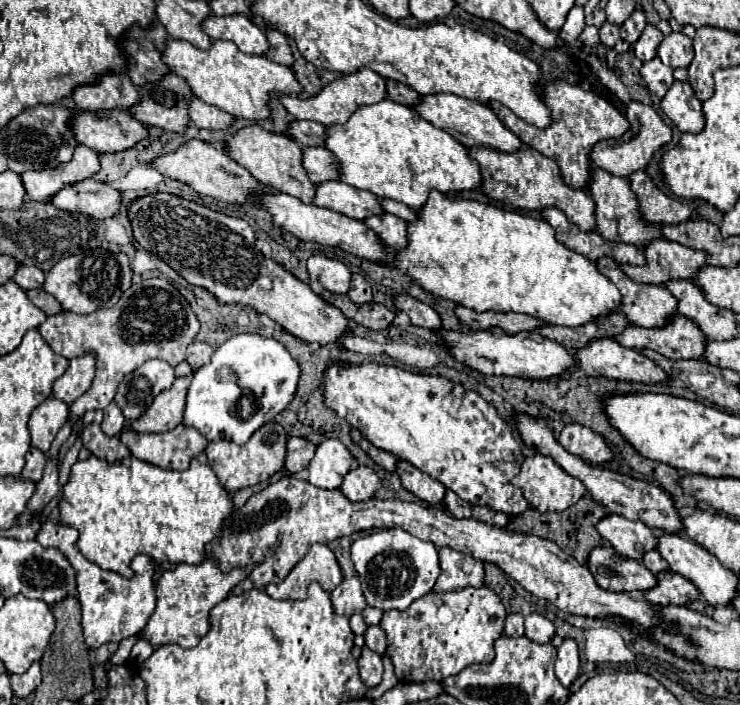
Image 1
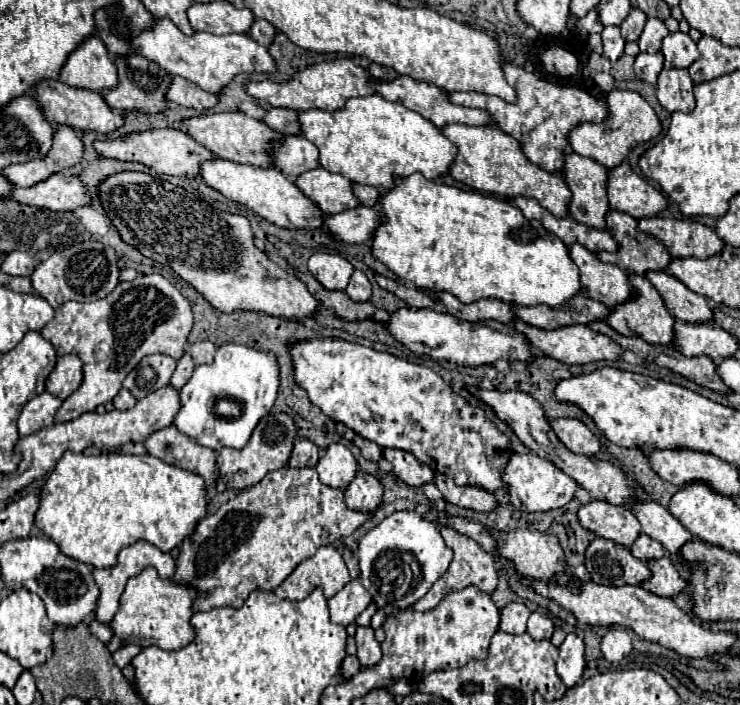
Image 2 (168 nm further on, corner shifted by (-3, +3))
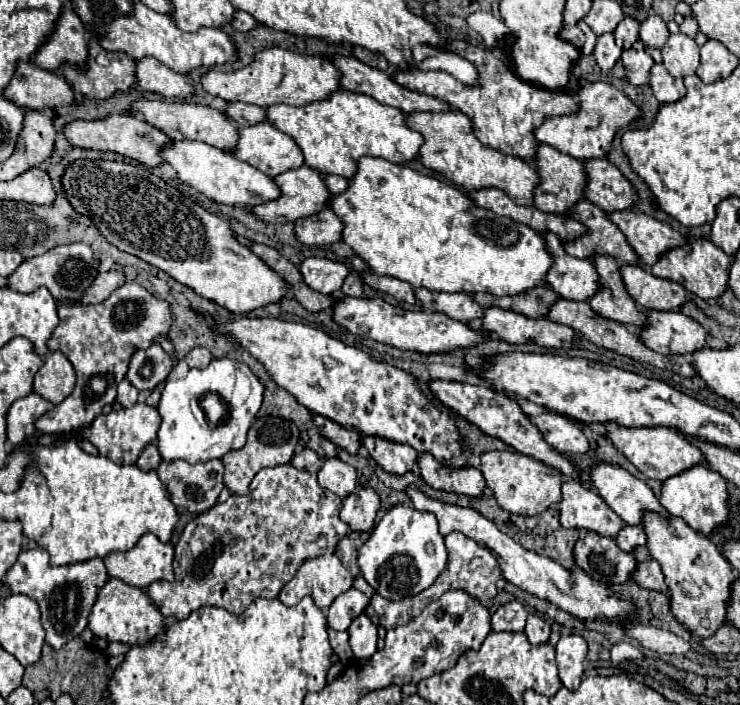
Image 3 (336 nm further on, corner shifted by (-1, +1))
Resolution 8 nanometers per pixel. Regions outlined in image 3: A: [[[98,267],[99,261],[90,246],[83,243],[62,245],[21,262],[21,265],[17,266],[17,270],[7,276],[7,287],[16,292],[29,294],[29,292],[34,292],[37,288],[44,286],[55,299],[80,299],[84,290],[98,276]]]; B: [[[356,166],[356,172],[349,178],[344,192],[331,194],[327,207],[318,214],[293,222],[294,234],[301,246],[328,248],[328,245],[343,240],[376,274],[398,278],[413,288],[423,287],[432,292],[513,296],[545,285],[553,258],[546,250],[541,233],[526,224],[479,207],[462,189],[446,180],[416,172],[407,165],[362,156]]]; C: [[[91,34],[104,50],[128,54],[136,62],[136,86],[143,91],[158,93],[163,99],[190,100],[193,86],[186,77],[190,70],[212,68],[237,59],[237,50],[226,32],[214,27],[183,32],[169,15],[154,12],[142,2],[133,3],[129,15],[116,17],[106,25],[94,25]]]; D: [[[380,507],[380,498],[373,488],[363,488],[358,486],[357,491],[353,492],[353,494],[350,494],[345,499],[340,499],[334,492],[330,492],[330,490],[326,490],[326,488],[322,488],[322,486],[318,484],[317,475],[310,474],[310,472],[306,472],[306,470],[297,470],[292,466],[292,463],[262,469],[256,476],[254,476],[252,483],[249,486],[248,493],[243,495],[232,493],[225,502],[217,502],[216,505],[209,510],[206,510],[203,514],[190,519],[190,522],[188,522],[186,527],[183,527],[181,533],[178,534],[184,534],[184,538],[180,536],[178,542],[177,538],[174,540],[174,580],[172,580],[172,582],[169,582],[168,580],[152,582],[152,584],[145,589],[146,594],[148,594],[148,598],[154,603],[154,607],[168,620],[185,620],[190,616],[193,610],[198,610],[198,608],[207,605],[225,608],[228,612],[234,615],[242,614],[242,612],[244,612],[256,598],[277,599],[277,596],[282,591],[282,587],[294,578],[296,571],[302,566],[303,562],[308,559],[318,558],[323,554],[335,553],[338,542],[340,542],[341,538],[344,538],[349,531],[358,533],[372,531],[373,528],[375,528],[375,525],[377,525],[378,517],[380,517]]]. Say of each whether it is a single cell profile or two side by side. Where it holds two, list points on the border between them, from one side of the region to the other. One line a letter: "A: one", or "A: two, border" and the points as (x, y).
A: one
B: two, border (326, 207), (341, 222), (341, 239)
C: two, border (134, 60), (146, 55), (152, 55), (185, 76)
D: two, border (343, 499), (338, 516), (349, 530)

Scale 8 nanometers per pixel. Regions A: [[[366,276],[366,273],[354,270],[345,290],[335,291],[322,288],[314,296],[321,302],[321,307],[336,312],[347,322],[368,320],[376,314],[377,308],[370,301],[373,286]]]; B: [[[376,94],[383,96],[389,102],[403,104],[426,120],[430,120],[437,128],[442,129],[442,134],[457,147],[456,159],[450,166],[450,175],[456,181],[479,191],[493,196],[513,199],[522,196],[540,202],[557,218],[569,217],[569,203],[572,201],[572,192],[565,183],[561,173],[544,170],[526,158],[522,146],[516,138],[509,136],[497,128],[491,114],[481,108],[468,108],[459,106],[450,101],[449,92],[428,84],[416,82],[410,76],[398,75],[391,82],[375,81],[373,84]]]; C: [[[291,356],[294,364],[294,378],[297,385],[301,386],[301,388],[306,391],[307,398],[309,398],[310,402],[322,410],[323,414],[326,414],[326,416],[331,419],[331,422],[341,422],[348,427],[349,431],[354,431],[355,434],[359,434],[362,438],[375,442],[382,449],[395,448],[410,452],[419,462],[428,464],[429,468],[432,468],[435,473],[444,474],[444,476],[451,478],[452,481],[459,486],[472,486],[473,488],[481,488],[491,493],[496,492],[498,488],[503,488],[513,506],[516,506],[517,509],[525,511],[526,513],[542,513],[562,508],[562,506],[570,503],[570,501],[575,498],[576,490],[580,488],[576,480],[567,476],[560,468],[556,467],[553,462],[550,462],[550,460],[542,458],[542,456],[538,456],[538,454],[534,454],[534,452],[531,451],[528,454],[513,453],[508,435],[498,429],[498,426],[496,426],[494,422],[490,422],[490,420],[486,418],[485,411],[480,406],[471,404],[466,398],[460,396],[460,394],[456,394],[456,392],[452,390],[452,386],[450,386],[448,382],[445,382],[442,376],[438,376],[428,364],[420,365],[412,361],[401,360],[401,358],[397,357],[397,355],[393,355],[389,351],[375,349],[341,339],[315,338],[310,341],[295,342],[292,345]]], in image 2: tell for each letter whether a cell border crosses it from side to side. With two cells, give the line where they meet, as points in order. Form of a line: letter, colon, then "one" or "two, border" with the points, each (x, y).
A: two, border (342, 291), (355, 301), (369, 301)
B: two, border (496, 127), (493, 125), (449, 123), (440, 128)
C: two, border (513, 453), (507, 460), (501, 474), (501, 479), (507, 486), (507, 493)

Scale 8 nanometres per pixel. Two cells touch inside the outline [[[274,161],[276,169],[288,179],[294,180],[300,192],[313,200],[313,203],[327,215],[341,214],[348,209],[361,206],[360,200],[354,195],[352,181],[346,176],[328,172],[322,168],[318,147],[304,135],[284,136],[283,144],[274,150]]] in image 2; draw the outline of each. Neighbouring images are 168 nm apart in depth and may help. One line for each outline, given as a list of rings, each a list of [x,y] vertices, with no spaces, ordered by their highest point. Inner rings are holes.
[[[304,135],[284,136],[283,144],[274,150],[274,161],[276,169],[291,180],[321,167],[318,147]]]
[[[322,167],[304,172],[294,181],[300,192],[327,215],[341,214],[361,206],[360,200],[354,195],[352,181]]]

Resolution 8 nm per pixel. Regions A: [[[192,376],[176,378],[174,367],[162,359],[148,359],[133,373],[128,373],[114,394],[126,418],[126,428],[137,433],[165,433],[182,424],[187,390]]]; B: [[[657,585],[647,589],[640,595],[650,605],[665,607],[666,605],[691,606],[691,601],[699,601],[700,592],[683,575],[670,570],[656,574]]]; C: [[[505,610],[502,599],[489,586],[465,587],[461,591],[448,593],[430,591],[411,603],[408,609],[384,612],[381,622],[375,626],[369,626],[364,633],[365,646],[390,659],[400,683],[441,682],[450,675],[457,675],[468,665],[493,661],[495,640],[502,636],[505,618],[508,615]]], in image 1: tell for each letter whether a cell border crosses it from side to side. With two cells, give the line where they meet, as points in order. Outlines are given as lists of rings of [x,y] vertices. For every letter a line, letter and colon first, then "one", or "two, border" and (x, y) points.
A: two, border (176, 378), (170, 387), (165, 388), (137, 418), (127, 423)
B: one
C: two, border (378, 623), (385, 634), (386, 647), (384, 655)

